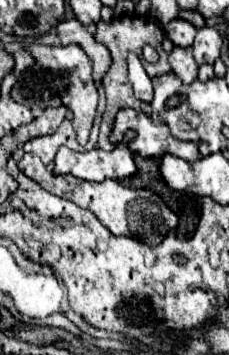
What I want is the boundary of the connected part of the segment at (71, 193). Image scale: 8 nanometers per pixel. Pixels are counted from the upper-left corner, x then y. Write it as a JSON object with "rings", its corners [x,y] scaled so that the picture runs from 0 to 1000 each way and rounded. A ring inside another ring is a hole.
{"rings":[[[105,431],[105,442],[79,454],[79,470],[131,504],[148,504],[157,515],[175,515],[201,538],[218,538],[218,544],[236,544],[253,555],[279,555],[297,566],[323,566],[358,589],[393,589],[428,611],[428,623],[445,634],[463,634],[498,662],[585,668],[585,673],[603,673],[620,685],[672,696],[777,628],[777,611],[655,532],[568,532],[568,527],[541,527],[507,504],[454,504],[437,515],[402,515],[402,510],[341,504],[323,493],[236,493],[236,487],[218,487],[201,476],[201,465],[183,465],[175,442],[148,437],[148,431]]]}

